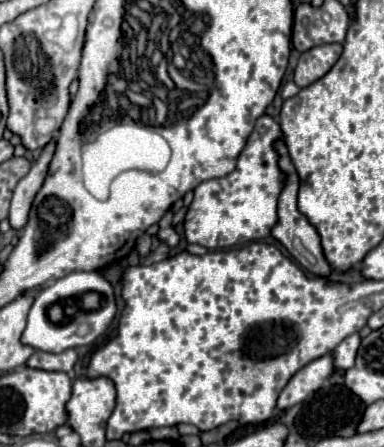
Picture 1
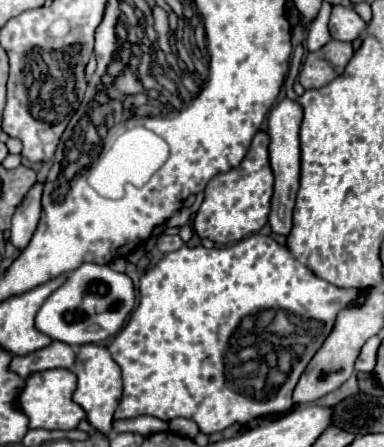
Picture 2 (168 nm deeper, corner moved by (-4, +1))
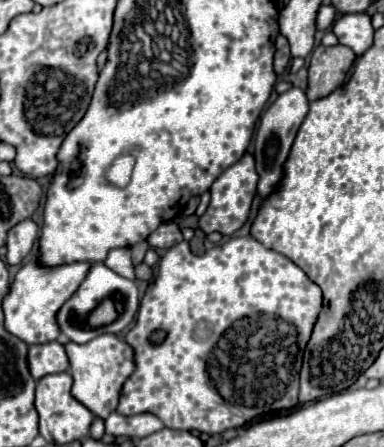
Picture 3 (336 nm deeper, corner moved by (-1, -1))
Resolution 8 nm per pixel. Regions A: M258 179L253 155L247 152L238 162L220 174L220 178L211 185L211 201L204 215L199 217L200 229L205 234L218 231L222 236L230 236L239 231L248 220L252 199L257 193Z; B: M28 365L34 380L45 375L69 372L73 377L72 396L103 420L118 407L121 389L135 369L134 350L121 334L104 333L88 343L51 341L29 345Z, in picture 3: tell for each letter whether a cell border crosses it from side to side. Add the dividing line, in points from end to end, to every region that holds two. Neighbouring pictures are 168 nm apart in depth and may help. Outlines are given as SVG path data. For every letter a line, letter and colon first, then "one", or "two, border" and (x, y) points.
A: one
B: two, border (64, 341), (63, 348), (69, 362), (69, 371)

